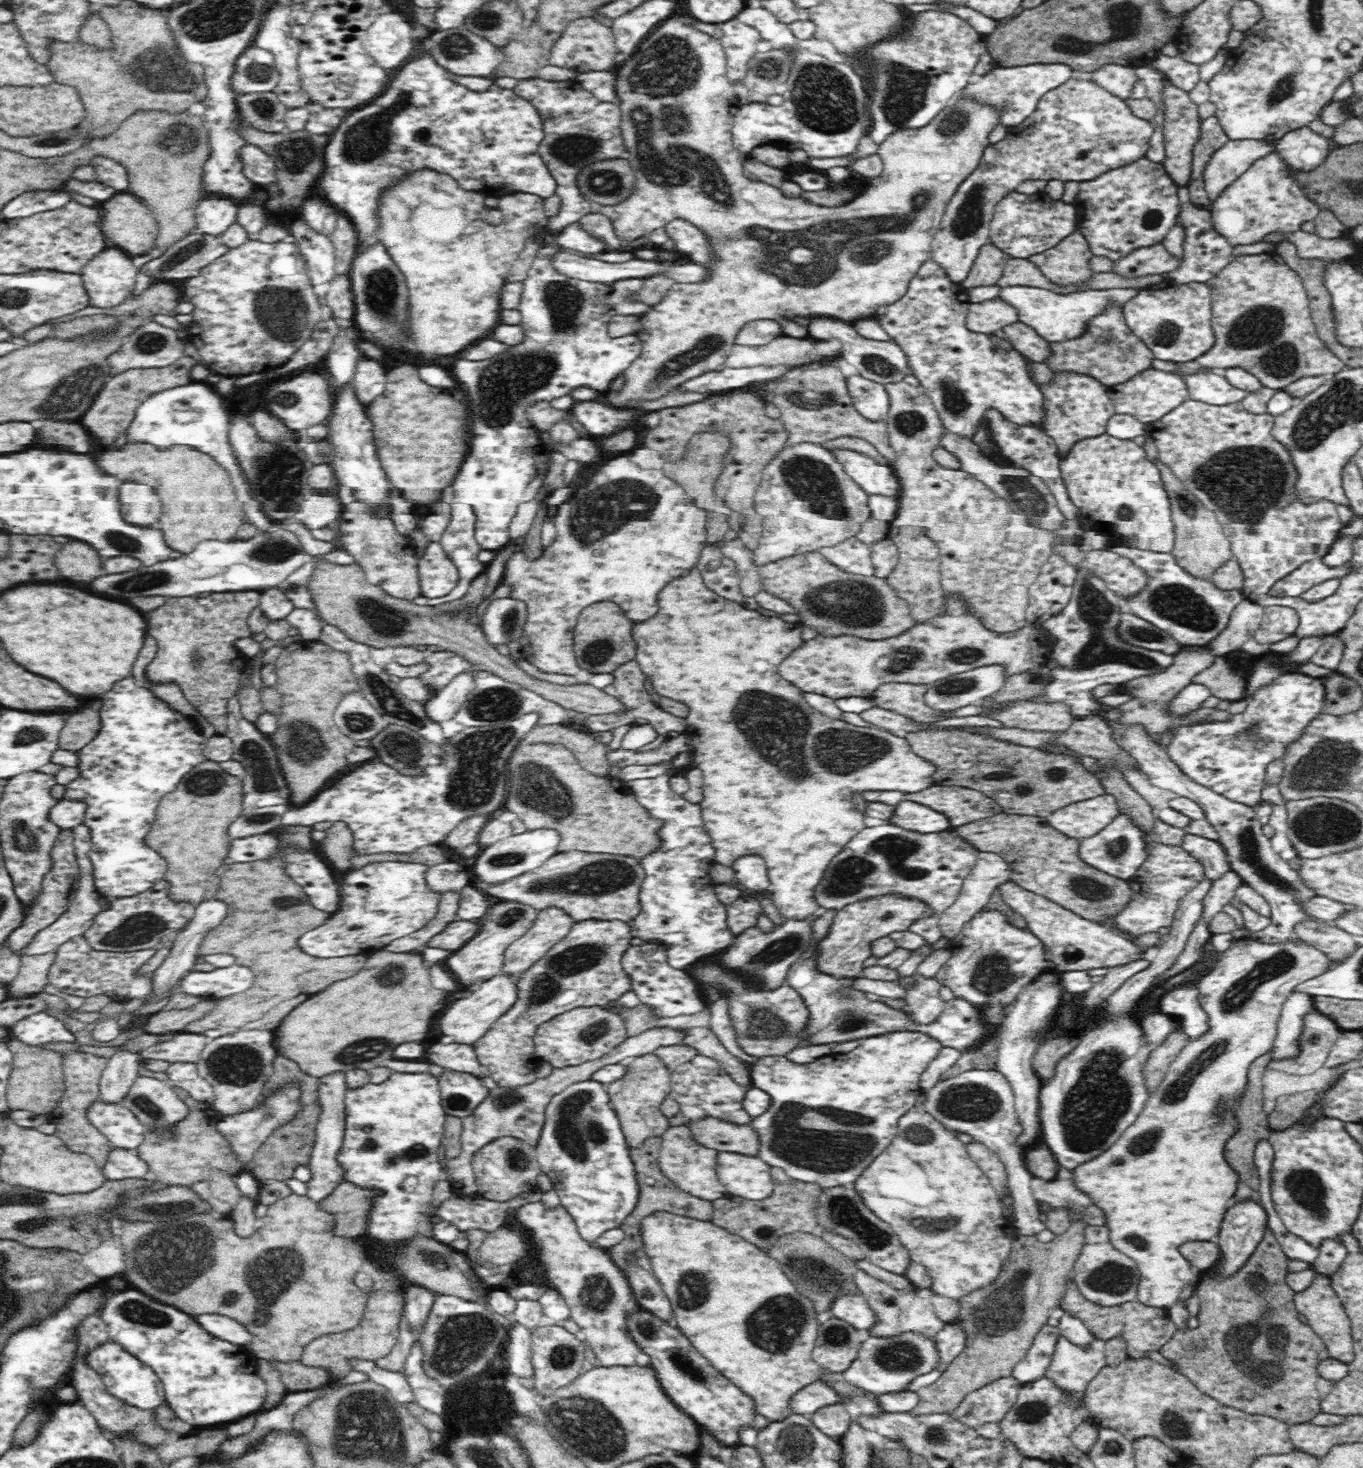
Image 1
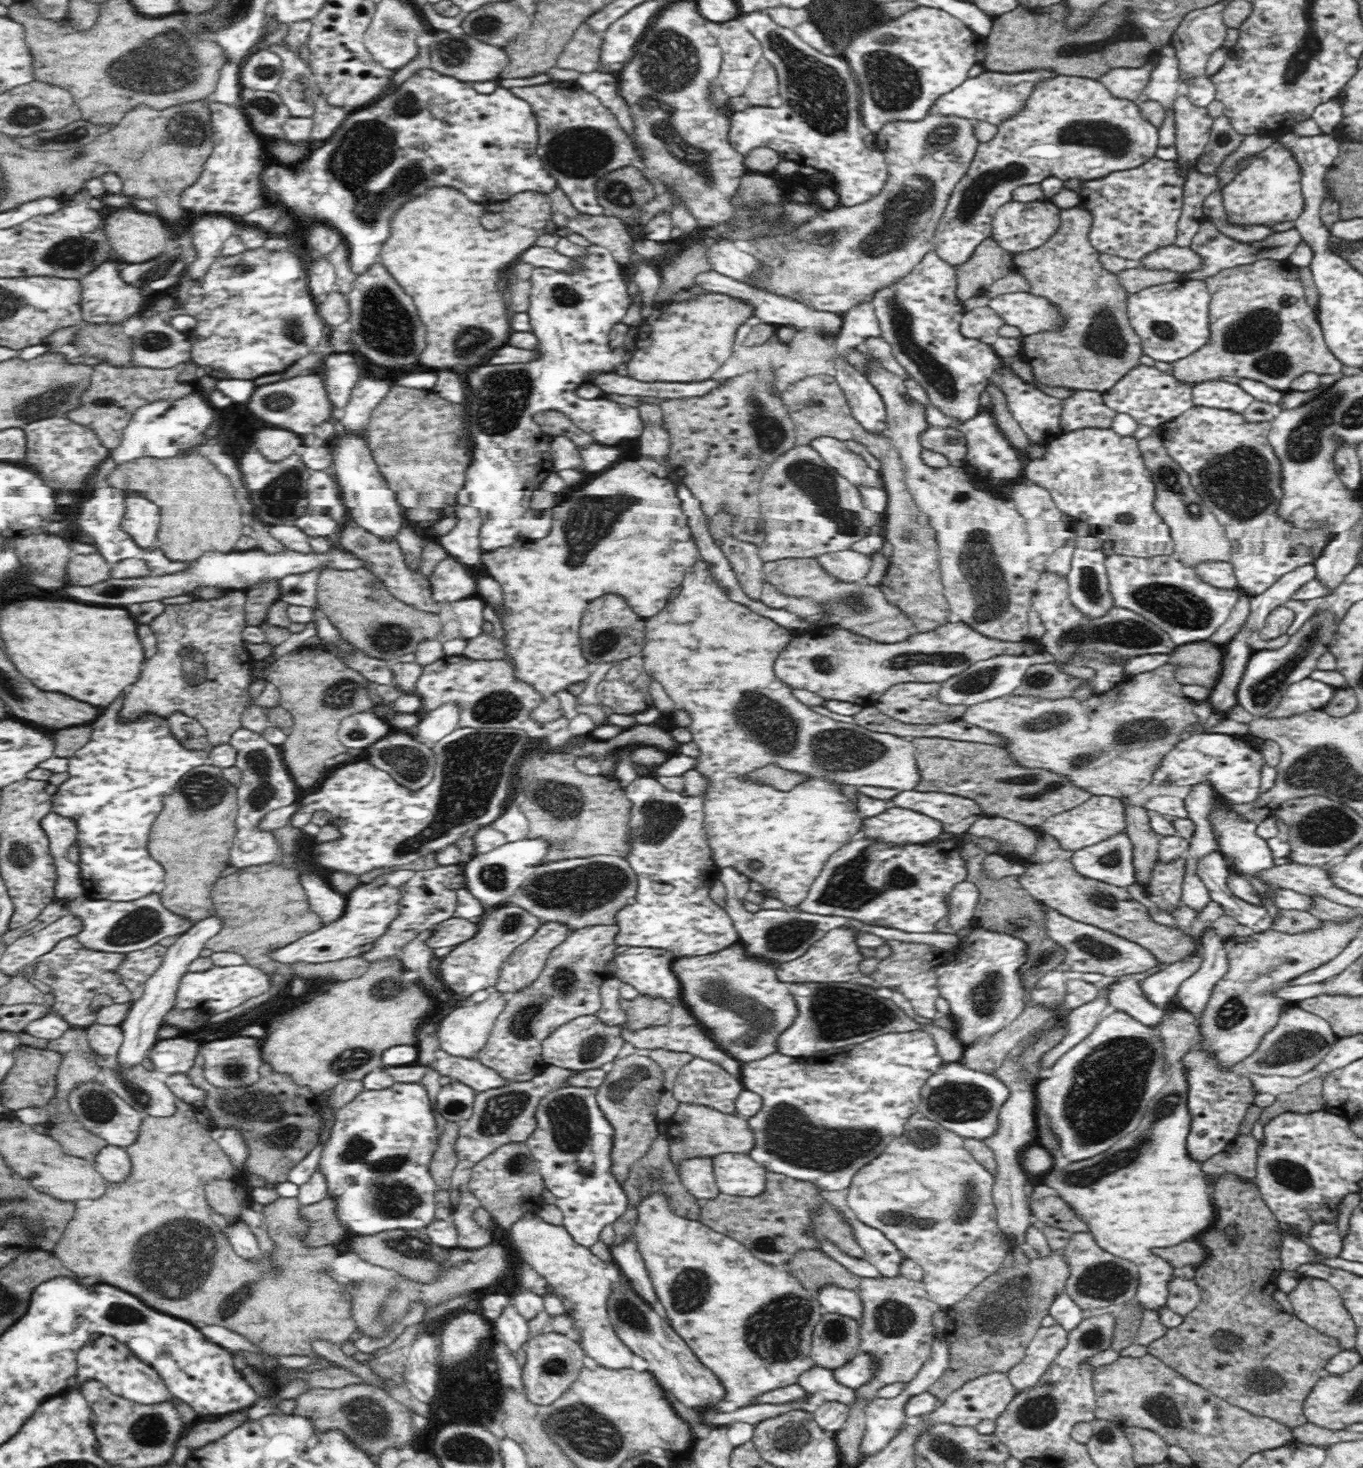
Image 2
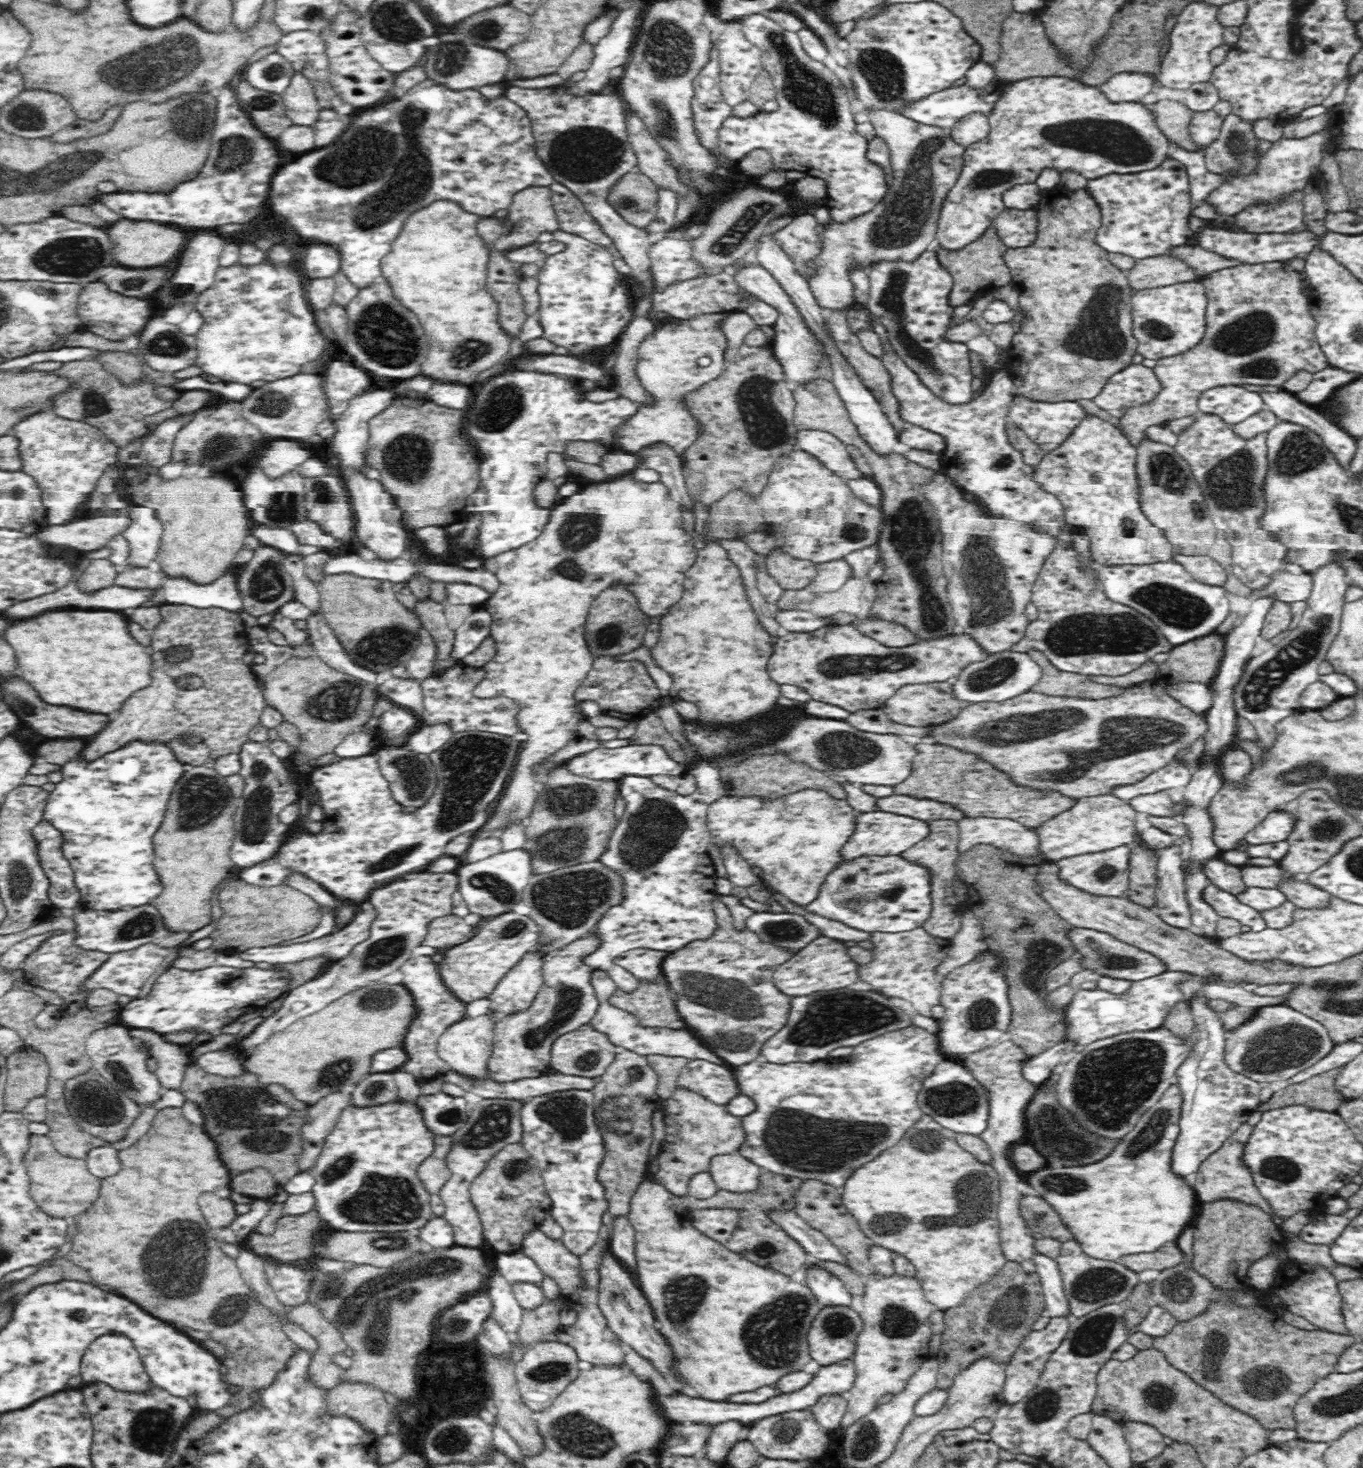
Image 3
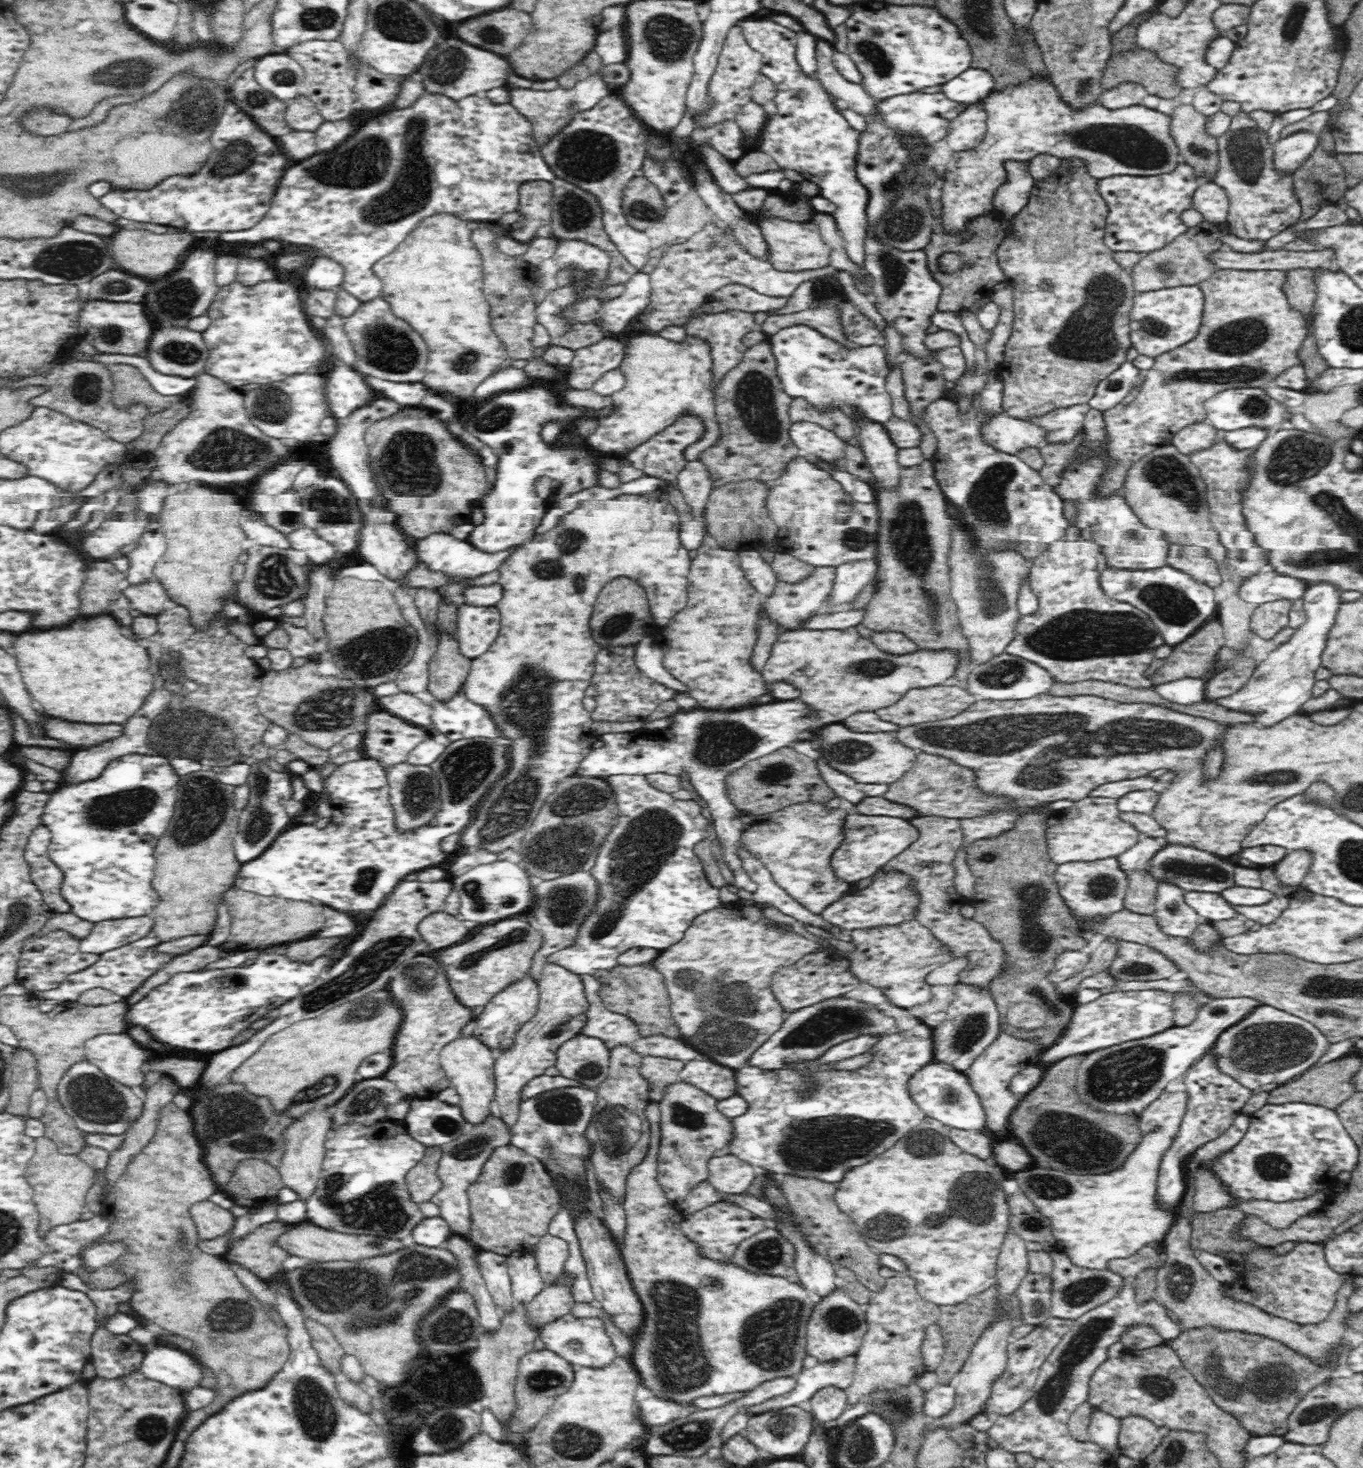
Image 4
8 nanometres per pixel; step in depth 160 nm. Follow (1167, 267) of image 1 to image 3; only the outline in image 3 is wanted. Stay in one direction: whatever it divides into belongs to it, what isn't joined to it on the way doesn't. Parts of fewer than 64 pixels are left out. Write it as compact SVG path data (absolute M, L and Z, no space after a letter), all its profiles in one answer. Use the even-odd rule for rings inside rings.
M1193 242L1177 246L1171 249L1168 254L1193 268L1199 279L1226 268L1239 266L1236 260L1229 260L1229 258L1204 250L1200 245Z

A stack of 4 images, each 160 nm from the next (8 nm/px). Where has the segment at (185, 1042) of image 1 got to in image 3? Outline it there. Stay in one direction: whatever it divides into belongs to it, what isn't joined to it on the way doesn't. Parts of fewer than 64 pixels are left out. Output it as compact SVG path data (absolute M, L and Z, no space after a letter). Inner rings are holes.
M130 1028L130 1036L146 1042L149 1056L157 1062L155 1075L163 1089L178 1089L182 1087L185 1070L190 1062L190 1052L182 1050L184 1045L170 1044L160 1034L152 1036L151 1029Z

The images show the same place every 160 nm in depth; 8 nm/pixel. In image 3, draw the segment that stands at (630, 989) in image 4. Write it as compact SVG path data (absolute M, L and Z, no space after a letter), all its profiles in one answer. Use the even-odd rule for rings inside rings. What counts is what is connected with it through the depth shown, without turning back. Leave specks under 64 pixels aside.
M667 979L660 981L640 981L638 988L631 993L618 989L610 997L610 1004L633 1014L643 1027L685 1027L682 1017L678 1016L674 994Z

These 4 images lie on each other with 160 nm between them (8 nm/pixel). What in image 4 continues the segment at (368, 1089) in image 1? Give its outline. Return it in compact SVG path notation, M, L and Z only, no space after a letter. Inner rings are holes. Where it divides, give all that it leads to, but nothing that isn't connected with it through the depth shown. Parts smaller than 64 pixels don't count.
M385 1119L378 1126L360 1123L338 1125L325 1140L326 1157L323 1160L318 1185L307 1201L307 1218L325 1230L343 1234L364 1234L384 1239L402 1240L412 1235L418 1224L425 1220L420 1202L412 1200L406 1175L424 1158L426 1146L410 1137L402 1121Z

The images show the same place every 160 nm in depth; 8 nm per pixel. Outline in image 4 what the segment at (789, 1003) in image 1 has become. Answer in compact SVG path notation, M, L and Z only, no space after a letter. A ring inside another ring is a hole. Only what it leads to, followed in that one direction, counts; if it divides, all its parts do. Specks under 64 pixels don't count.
M752 903L752 916L746 918L740 912L744 910L714 907L698 915L692 926L686 930L686 934L683 934L677 943L661 951L652 962L659 973L663 974L668 986L676 982L684 990L688 990L688 994L684 994L686 998L682 998L680 1004L674 1004L678 1000L678 992L669 992L671 1017L679 1028L680 1037L716 1063L734 1070L746 1066L752 1054L782 1026L786 1018L785 1010L781 1008L771 990L774 974L781 967L823 948L820 944L794 932L780 934L776 930L768 930L764 924L770 924L770 920L764 918L758 908L754 908L754 903Z

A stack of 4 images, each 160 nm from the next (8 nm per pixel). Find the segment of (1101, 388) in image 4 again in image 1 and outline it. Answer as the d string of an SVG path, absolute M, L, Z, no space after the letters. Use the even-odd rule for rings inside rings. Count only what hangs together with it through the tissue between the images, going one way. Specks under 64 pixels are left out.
M1154 367L1143 370L1126 382L1109 386L1107 389L1117 414L1132 415L1145 424L1160 420L1188 399L1185 379L1172 371L1156 370Z

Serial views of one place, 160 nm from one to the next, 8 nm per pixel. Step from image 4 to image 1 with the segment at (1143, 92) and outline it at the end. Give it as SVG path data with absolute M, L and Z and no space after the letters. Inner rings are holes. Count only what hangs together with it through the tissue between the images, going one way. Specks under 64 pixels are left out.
M1120 64L1102 65L1093 72L1080 71L1075 73L1075 76L1078 79L1094 81L1098 86L1104 87L1106 91L1123 100L1130 96L1134 82L1139 79L1135 67Z

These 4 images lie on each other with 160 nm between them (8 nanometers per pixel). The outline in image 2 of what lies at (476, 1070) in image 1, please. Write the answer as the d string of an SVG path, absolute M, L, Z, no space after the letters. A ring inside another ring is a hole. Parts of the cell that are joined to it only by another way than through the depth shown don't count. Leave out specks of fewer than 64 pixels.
M444 1054L438 1058L432 1067L442 1076L450 1076L453 1081L462 1082L464 1085L477 1092L485 1092L508 1085L510 1080L498 1075L495 1070L484 1066L475 1058L454 1057Z

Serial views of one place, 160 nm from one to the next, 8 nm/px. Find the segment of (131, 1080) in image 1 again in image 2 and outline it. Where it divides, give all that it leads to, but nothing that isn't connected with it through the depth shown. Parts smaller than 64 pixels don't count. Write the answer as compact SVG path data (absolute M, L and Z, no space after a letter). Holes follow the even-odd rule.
M208 916L200 921L192 922L190 928L184 934L178 935L175 942L167 947L167 953L162 958L162 964L152 973L152 976L145 982L144 992L140 999L130 1005L128 1014L121 1022L123 1032L122 1044L116 1052L118 1063L124 1068L132 1068L140 1065L150 1050L158 1041L158 1029L163 1024L166 1012L170 1010L179 989L179 982L189 971L191 962L200 956L204 950L206 941L216 936L222 930L222 920L218 916Z

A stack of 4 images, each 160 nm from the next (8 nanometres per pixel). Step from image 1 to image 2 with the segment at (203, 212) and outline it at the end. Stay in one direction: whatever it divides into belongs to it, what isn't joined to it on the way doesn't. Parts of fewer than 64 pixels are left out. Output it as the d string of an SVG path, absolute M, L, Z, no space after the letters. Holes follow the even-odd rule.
M208 214L198 218L198 222L192 222L190 233L197 257L190 264L188 276L194 280L204 277L216 259L216 252L220 252L223 242L230 236L238 235L238 232L238 221L227 214Z

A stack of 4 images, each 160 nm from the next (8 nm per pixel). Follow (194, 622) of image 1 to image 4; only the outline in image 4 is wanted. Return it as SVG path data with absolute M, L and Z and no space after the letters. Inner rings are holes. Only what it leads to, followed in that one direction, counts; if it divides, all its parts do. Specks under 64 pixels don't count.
M179 605L157 616L158 630L147 638L152 668L156 666L152 692L146 696L141 708L122 724L122 734L118 738L110 738L110 744L104 742L100 746L74 750L69 766L62 772L60 783L72 785L94 780L114 758L132 755L134 752L136 755L160 755L168 759L194 758L208 767L216 765L226 768L230 764L246 762L246 758L254 754L254 746L263 742L263 735L270 724L257 707L257 696L265 672L259 668L257 661L246 656L248 646L230 633L226 619L225 615L218 615L206 629L196 629L190 622L188 610Z

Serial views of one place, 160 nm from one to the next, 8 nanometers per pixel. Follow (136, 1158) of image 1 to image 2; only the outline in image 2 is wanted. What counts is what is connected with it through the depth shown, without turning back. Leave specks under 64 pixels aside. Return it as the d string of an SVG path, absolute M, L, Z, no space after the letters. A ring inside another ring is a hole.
M106 1145L96 1156L94 1162L96 1171L108 1183L119 1183L129 1177L131 1171L131 1159L125 1148Z

